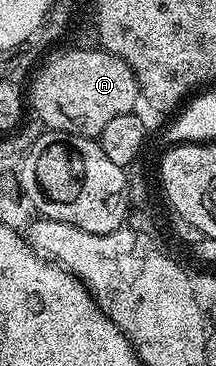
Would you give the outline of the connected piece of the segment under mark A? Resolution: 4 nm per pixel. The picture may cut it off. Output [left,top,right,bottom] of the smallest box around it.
[29,51,141,139]

